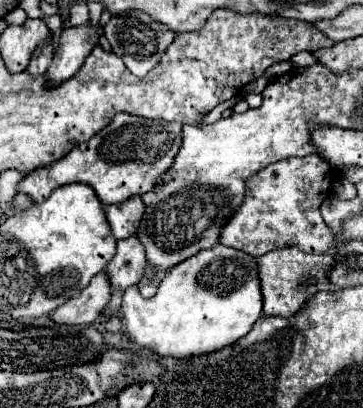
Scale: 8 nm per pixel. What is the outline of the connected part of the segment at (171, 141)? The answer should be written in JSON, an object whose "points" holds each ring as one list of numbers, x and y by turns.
{"points":[[120,112,104,130,94,134,88,142,76,144,62,160,36,168,24,176,18,184,18,192,26,194,32,202,44,202,54,188,78,182,94,188,104,206,124,202,134,194,150,192,158,176,172,166,180,148,180,130,180,122,148,120]]}

